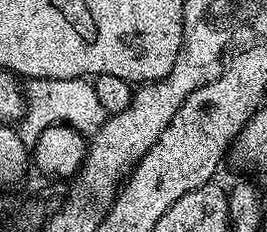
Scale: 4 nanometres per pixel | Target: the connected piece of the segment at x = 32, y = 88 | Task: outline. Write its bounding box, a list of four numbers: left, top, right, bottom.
[18,78,107,148]

